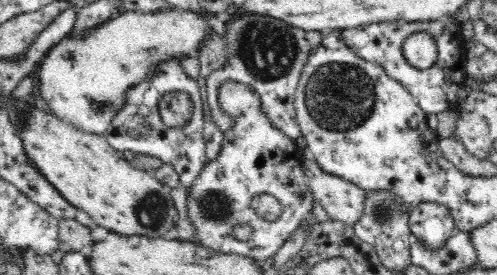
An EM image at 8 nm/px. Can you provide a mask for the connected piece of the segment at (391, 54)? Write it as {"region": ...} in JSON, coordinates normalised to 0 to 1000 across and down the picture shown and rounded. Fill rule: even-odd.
{"region":[[[893,58],[867,80],[775,76],[722,102],[684,109],[684,145],[716,204],[769,240],[785,284],[801,295],[839,364],[843,389],[859,418],[889,411],[913,393],[918,324],[934,305],[936,265],[934,211],[922,196],[920,182],[920,175],[928,175],[930,131],[918,69]],[[837,116],[853,116],[869,131],[877,153],[877,182],[881,182],[877,229],[855,255],[829,244],[809,204],[809,156],[827,120]]]}

